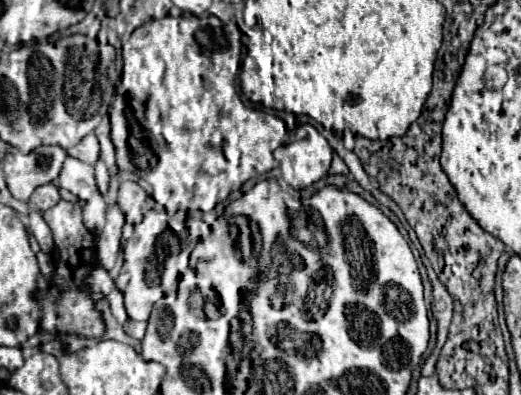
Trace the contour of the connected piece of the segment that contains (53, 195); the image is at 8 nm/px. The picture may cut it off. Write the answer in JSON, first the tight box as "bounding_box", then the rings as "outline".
{"bounding_box":[30,183,60,211],"outline":[[[54,183],[38,187],[34,191],[34,195],[30,197],[30,205],[36,207],[38,211],[46,211],[46,209],[54,207],[58,201],[60,201],[60,195],[58,195],[58,187]]]}

